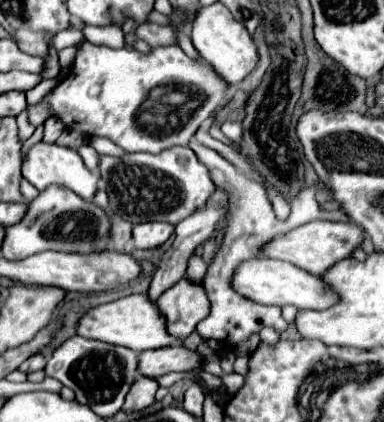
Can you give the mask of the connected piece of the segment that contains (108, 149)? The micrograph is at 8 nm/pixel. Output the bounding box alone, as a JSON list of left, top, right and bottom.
[92,137,124,157]

